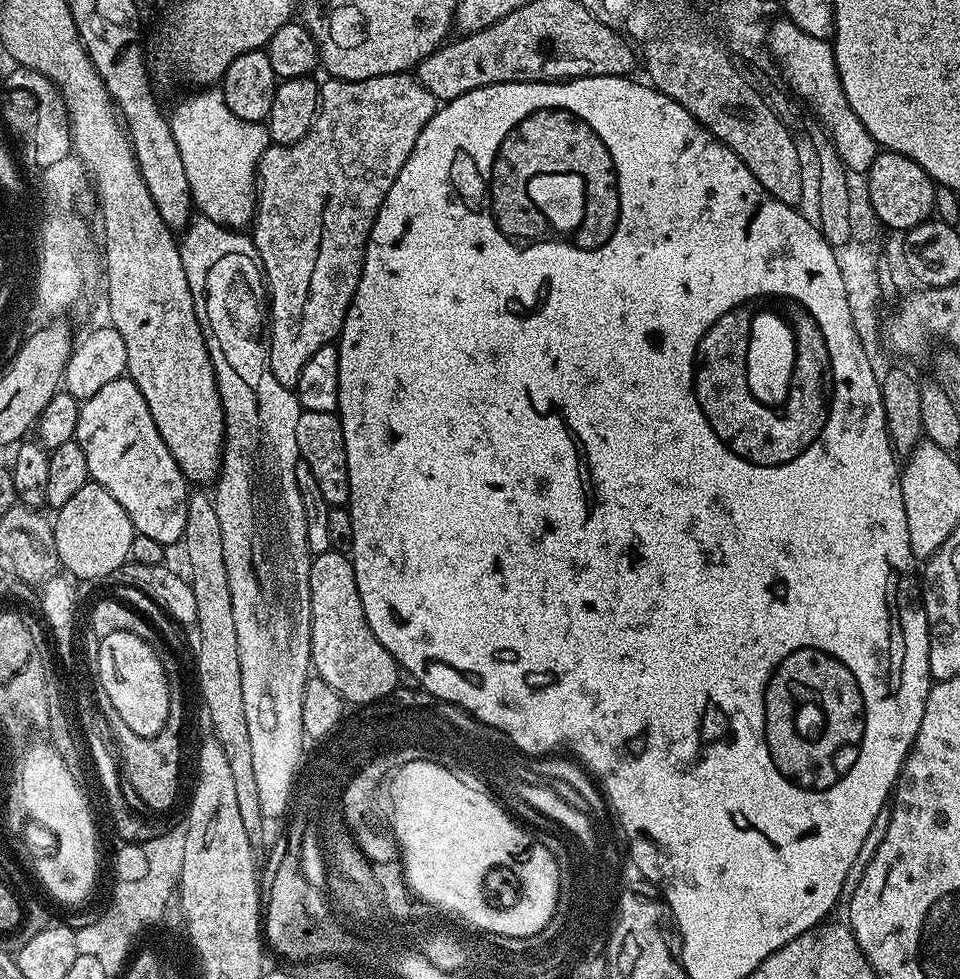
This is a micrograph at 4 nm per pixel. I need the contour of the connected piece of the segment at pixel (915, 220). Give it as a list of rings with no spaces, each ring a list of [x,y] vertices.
[[[881,151],[876,159],[872,161],[872,166],[866,173],[866,179],[868,179],[868,200],[872,203],[877,218],[886,227],[897,228],[897,233],[903,234],[908,229],[924,223],[933,215],[932,207],[936,204],[937,185],[928,177],[926,170],[922,170],[922,166],[918,166],[918,162],[906,158],[903,152]]]

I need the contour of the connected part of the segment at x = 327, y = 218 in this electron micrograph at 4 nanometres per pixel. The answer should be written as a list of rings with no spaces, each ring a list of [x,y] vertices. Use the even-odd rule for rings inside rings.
[[[328,78],[320,84],[320,106],[316,117],[312,120],[310,130],[298,142],[293,144],[272,144],[262,154],[258,169],[258,195],[256,197],[256,215],[250,225],[250,235],[252,244],[260,255],[260,266],[264,269],[264,279],[266,281],[266,300],[270,305],[270,343],[268,344],[268,365],[282,382],[282,386],[295,389],[298,382],[298,374],[302,366],[306,366],[306,361],[310,359],[310,354],[322,346],[333,343],[339,337],[344,319],[348,313],[348,305],[351,304],[356,287],[362,274],[364,265],[364,247],[368,244],[368,235],[378,218],[378,210],[390,194],[390,186],[394,186],[394,178],[402,170],[406,158],[414,150],[426,122],[436,113],[438,101],[430,90],[426,90],[420,85],[420,81],[415,78],[381,78],[379,80],[338,80]]]

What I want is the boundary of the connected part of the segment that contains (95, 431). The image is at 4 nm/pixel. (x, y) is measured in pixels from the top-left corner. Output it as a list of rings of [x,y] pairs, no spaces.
[[[121,378],[110,382],[102,386],[98,394],[81,403],[76,440],[82,446],[82,454],[86,454],[89,477],[118,498],[118,506],[126,510],[136,532],[147,534],[154,538],[154,542],[162,542],[165,546],[183,541],[190,484],[184,479],[178,462],[174,462],[170,450],[166,450],[162,434],[158,434],[158,426],[154,426],[154,418],[150,418],[150,406],[132,380]]]

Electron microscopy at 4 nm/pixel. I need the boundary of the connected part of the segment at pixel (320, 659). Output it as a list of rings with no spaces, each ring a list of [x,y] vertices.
[[[329,550],[313,555],[310,566],[310,650],[315,675],[321,676],[340,696],[342,701],[373,701],[386,699],[396,691],[398,667],[396,659],[389,654],[386,646],[378,642],[366,614],[362,610],[362,598],[358,594],[358,582],[354,578],[351,559],[340,550]]]

